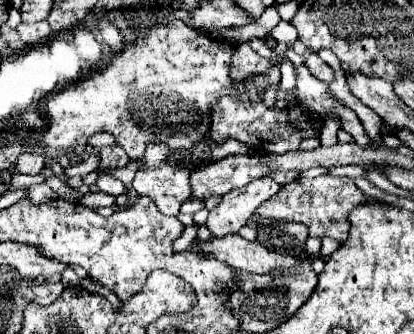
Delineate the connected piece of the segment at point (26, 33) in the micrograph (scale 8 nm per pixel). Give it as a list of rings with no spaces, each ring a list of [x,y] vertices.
[[[46,20],[44,22],[36,22],[36,24],[20,24],[16,30],[18,30],[22,42],[26,42],[26,44],[40,44],[46,38],[52,36],[50,26],[46,24]]]

